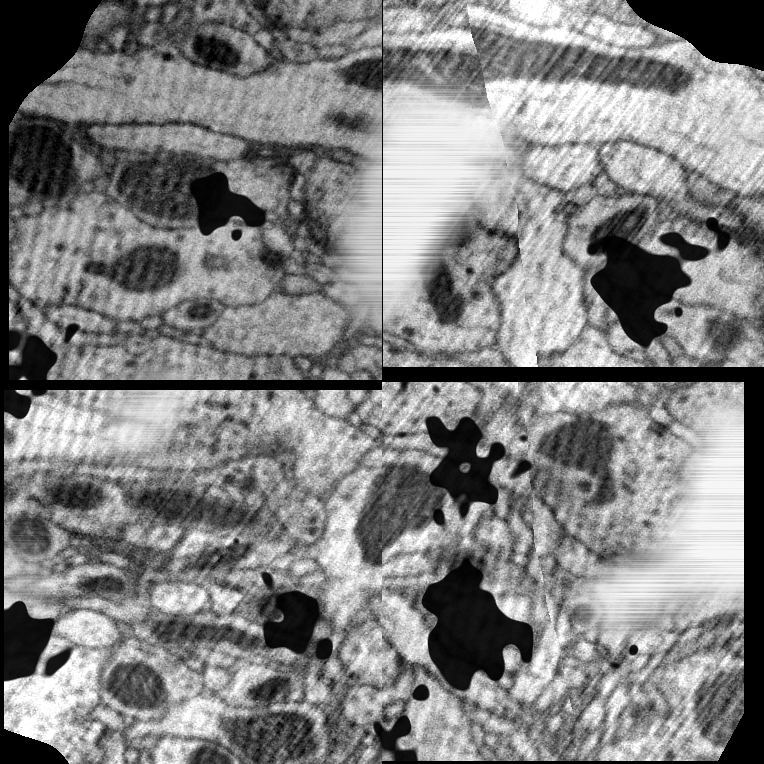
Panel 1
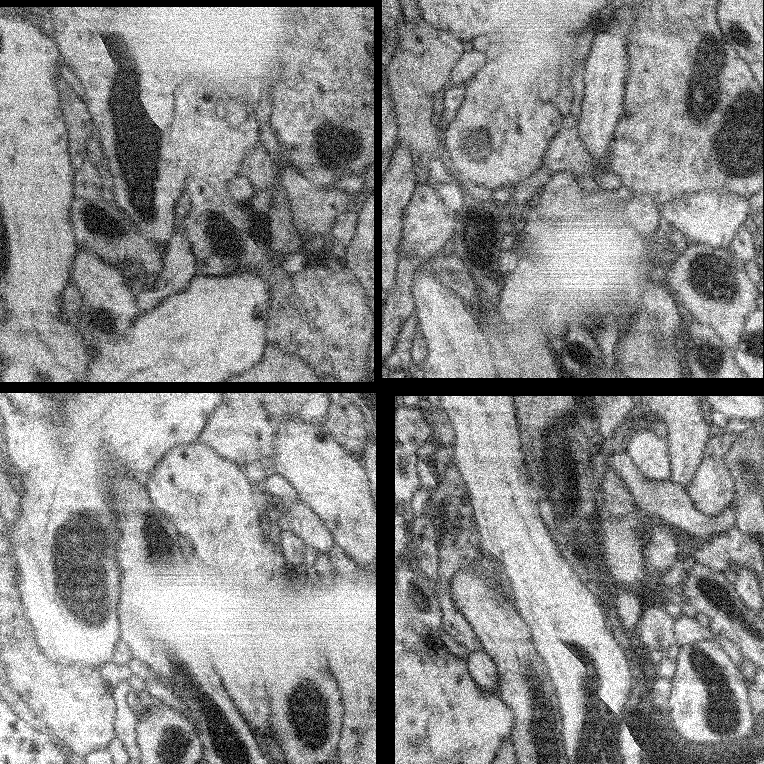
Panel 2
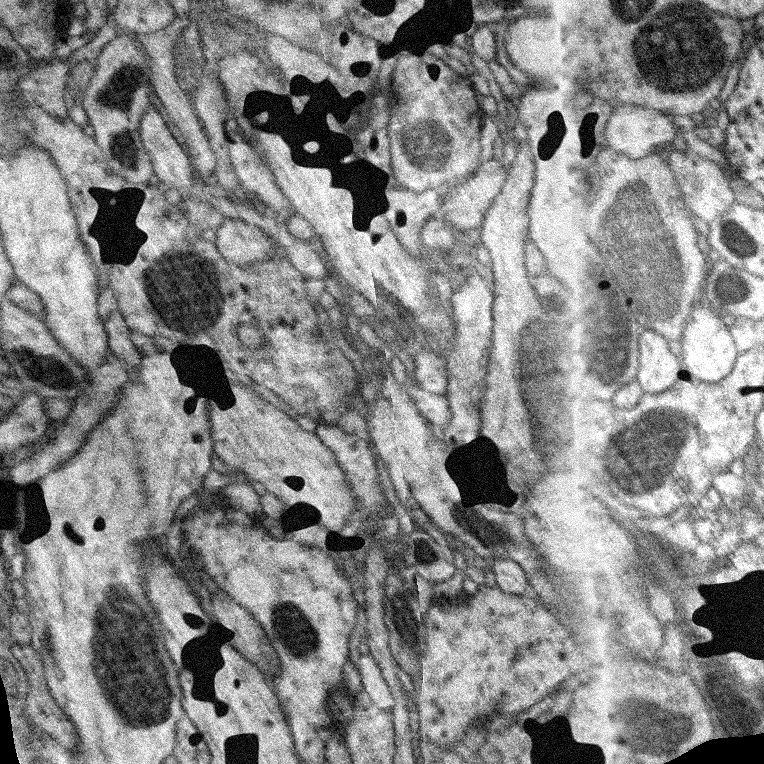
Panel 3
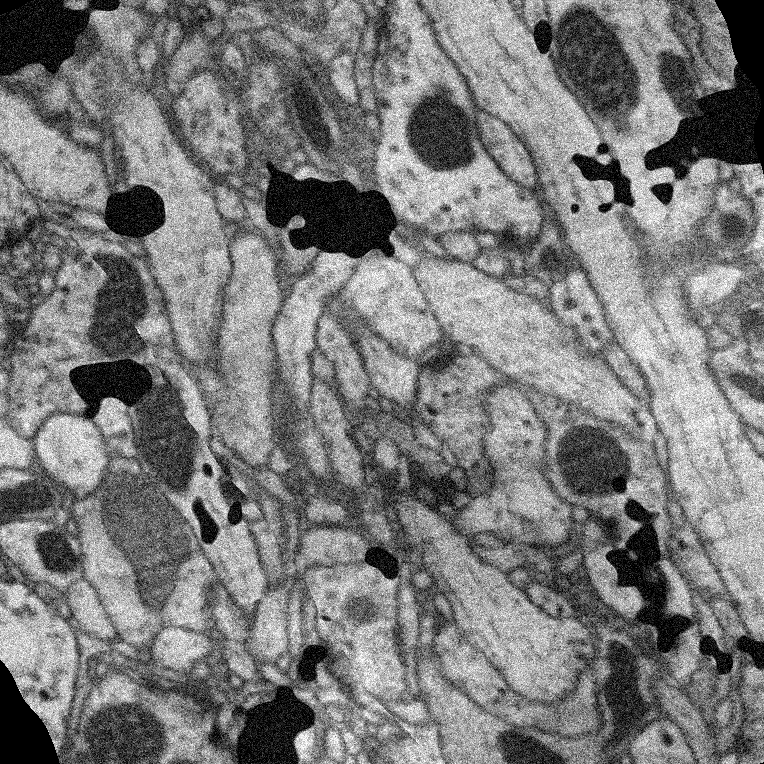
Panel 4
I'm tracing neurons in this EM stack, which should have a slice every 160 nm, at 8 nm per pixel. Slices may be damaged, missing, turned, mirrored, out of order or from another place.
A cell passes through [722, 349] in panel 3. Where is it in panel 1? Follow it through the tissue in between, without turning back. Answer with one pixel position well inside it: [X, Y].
[93, 628]

